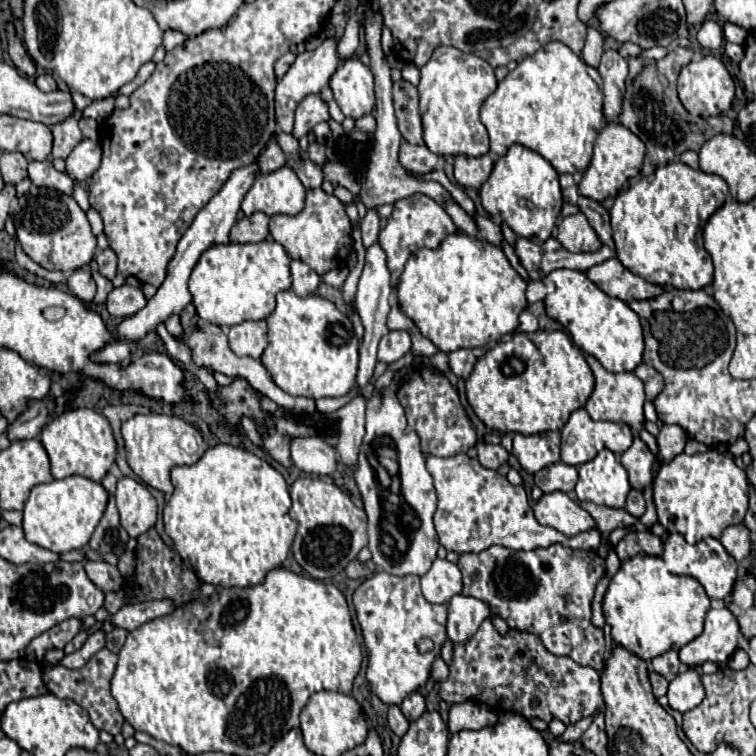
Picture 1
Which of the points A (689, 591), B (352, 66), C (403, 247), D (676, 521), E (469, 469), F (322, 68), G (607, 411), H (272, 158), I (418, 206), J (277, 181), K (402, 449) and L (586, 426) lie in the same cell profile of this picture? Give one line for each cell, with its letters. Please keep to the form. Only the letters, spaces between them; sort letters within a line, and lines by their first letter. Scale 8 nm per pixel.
A
B
C I
D
E
F
G
H
J
K
L

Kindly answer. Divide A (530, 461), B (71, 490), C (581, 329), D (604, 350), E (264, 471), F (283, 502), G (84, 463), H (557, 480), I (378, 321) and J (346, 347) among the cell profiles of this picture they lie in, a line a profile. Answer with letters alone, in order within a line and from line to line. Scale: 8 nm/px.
A
B
C D
E F
G
H
I
J

